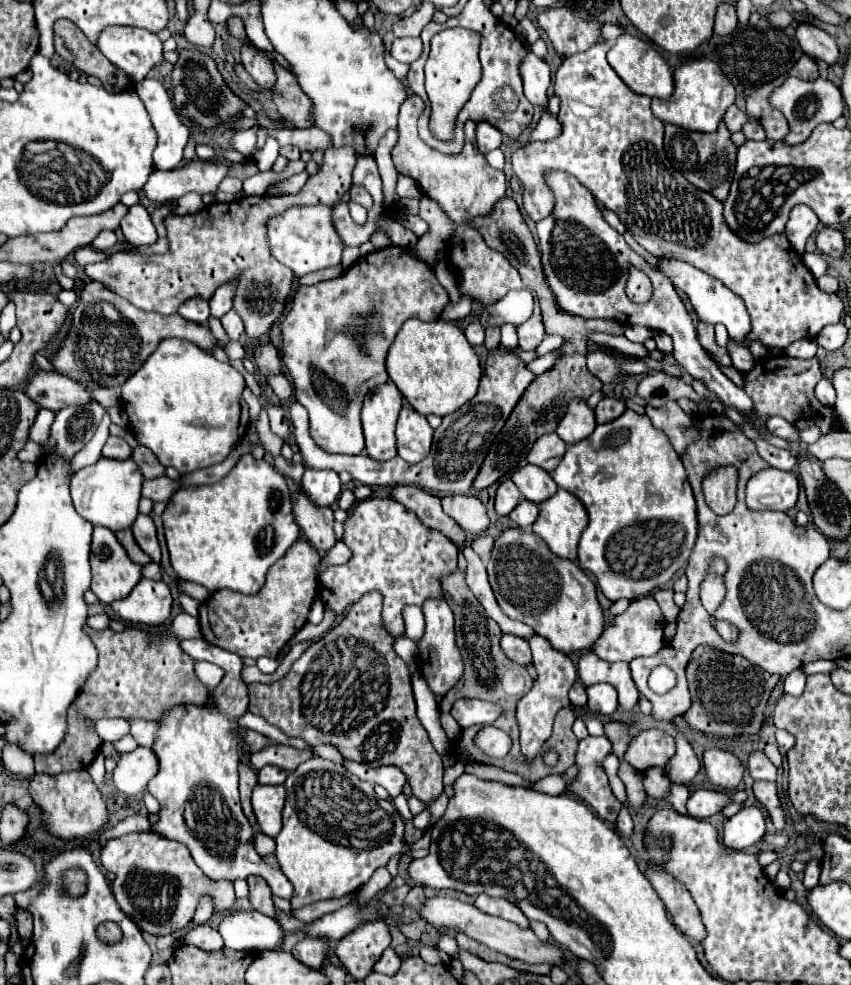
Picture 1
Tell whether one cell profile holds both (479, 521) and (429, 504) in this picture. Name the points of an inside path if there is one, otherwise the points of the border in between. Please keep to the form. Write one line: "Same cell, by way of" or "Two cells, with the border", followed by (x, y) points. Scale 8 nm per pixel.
Two cells, with the border (441, 495), (440, 500), (443, 511), (463, 529), (468, 537)

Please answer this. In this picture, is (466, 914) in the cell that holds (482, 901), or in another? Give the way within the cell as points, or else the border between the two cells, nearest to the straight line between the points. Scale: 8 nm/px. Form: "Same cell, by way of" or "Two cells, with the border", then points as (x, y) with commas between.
Two cells, with the border (475, 904), (475, 907), (480, 912), (486, 913), (488, 916), (500, 917), (524, 930), (530, 929)

